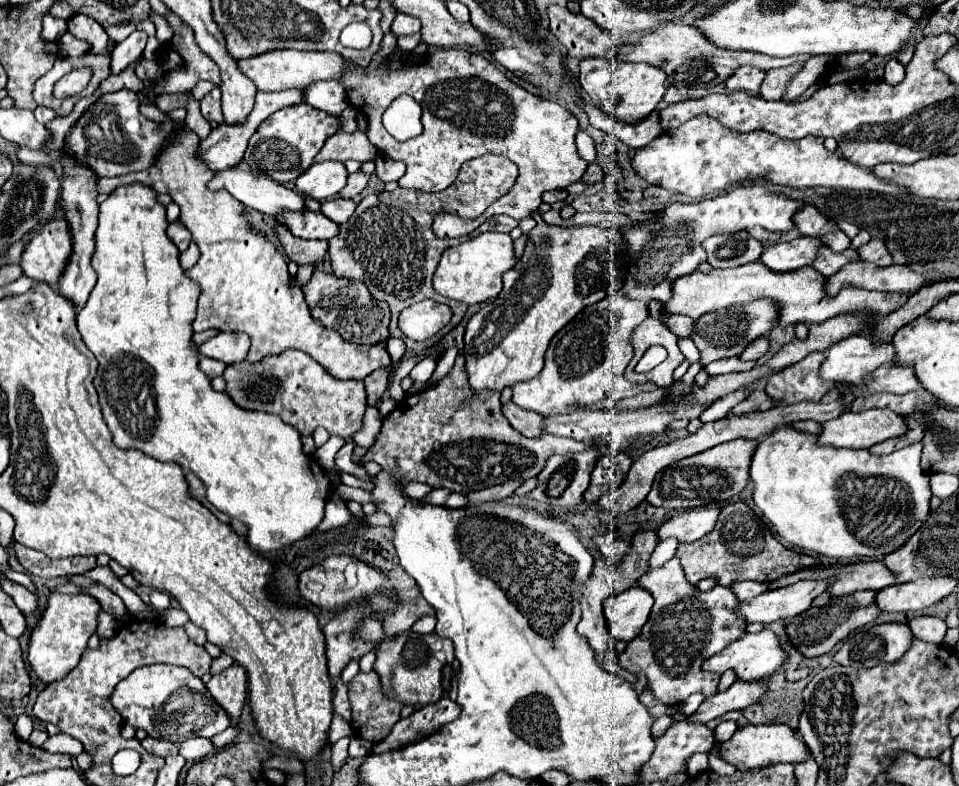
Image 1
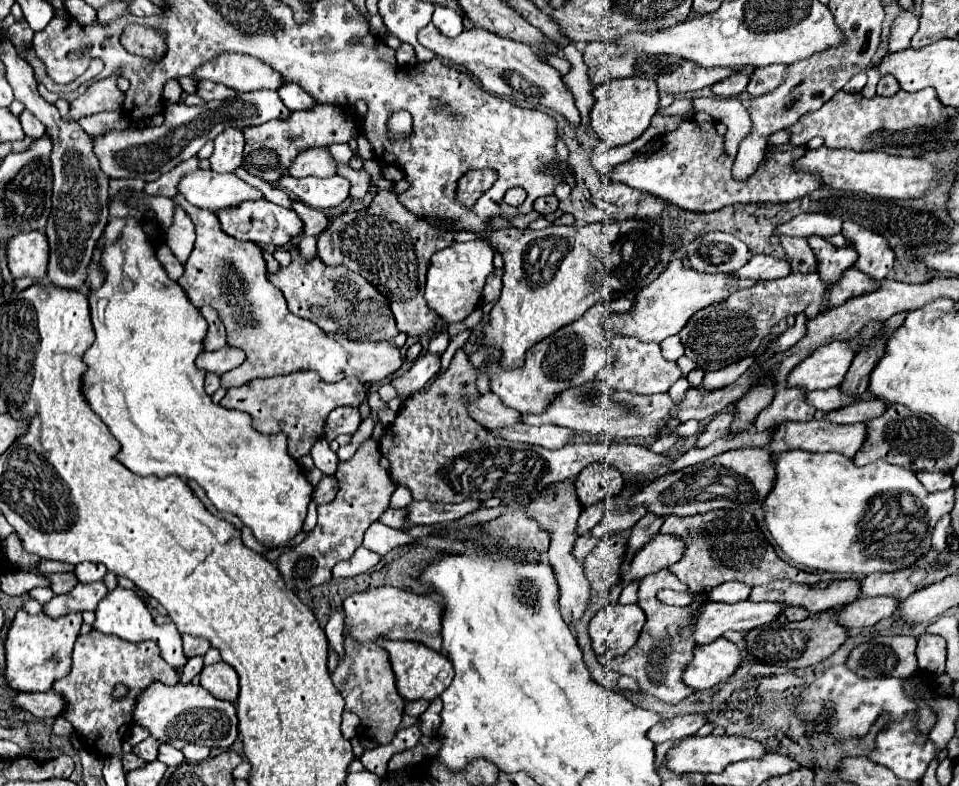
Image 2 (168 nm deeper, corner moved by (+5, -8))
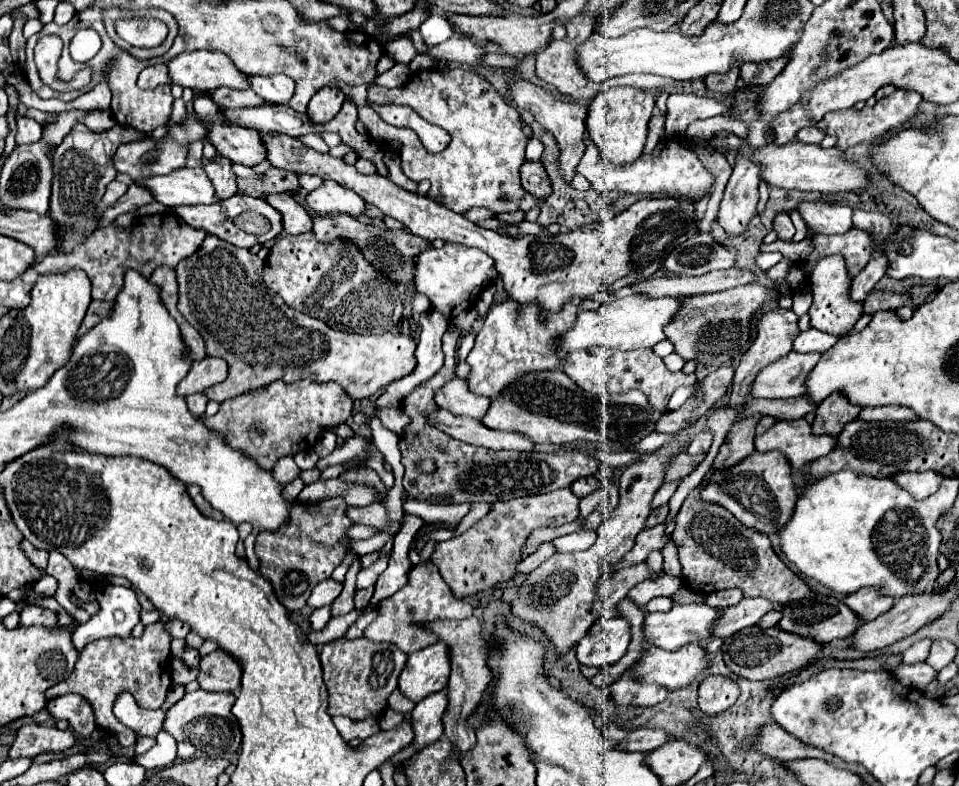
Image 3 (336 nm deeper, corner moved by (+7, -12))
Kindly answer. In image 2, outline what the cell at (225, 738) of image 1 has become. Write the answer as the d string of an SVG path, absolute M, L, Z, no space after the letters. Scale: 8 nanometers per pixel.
M189 744L181 752L185 754L185 760L203 760L203 758L209 756L209 748L197 746L197 744Z

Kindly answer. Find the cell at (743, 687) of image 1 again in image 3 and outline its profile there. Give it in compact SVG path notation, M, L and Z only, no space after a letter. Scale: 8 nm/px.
M639 728L639 730L631 730L623 740L621 740L621 748L629 750L629 752L651 752L655 748L659 748L661 744L669 742L673 736L661 728Z

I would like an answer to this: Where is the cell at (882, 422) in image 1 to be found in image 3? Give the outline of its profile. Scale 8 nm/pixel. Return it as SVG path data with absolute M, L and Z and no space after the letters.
M805 418L791 422L781 420L755 440L759 452L779 450L785 454L785 458L795 470L821 456L827 456L837 444L835 436L815 436L811 432L811 424Z

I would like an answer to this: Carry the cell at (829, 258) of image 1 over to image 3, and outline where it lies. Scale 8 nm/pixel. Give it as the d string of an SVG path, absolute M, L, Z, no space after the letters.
M779 214L779 216L775 216L773 228L775 228L779 240L785 240L785 242L791 242L791 240L793 240L795 228L793 228L793 222L791 222L791 218L789 218L787 214Z

